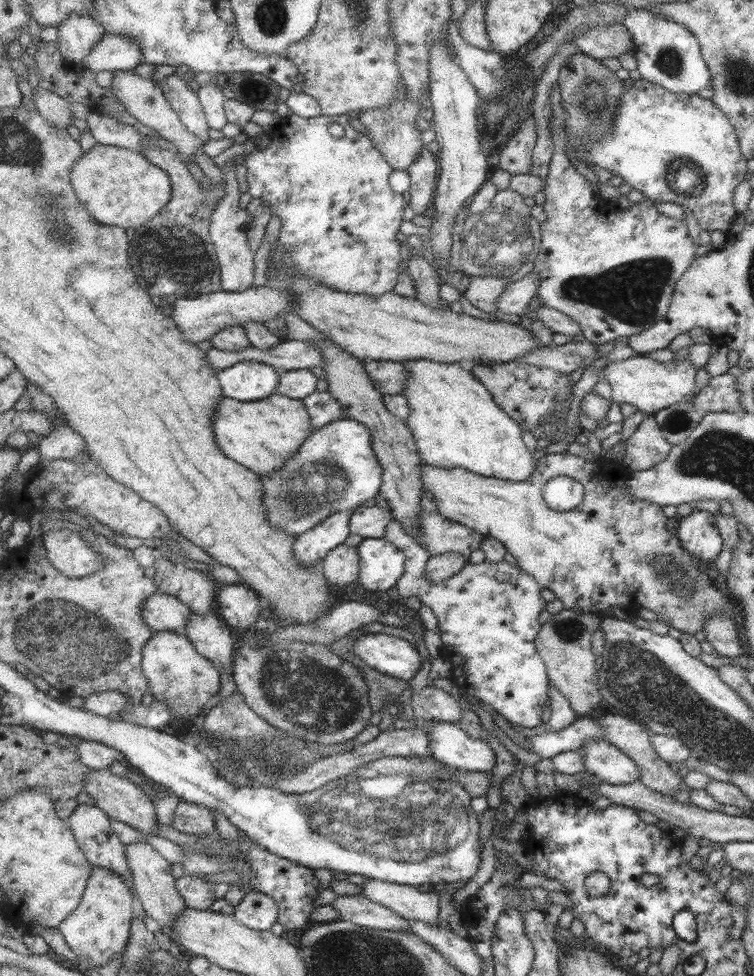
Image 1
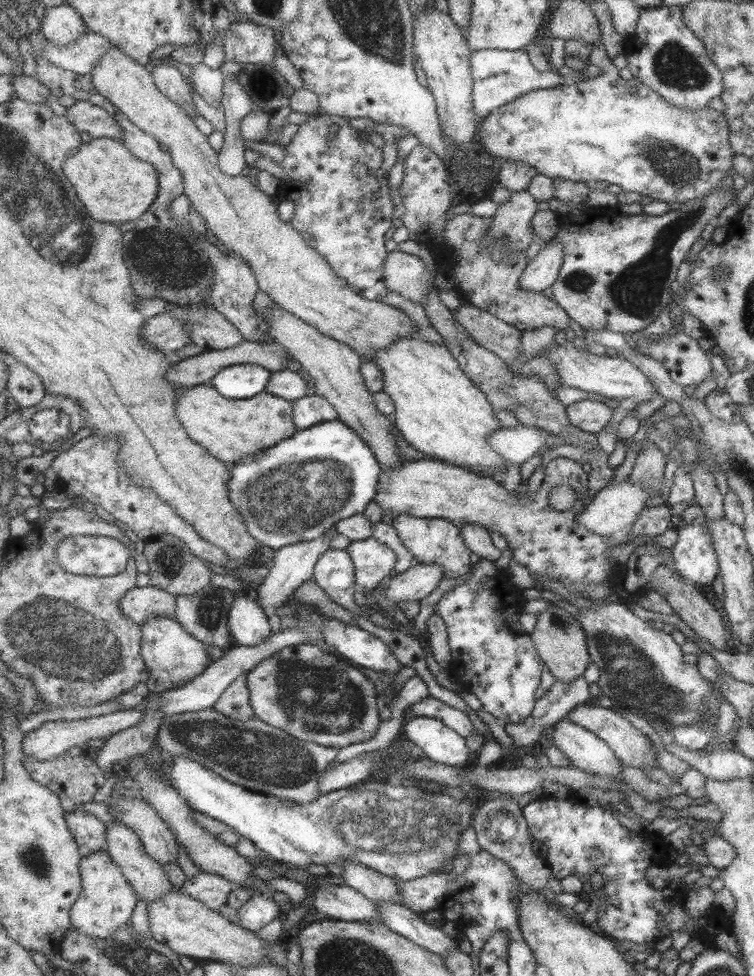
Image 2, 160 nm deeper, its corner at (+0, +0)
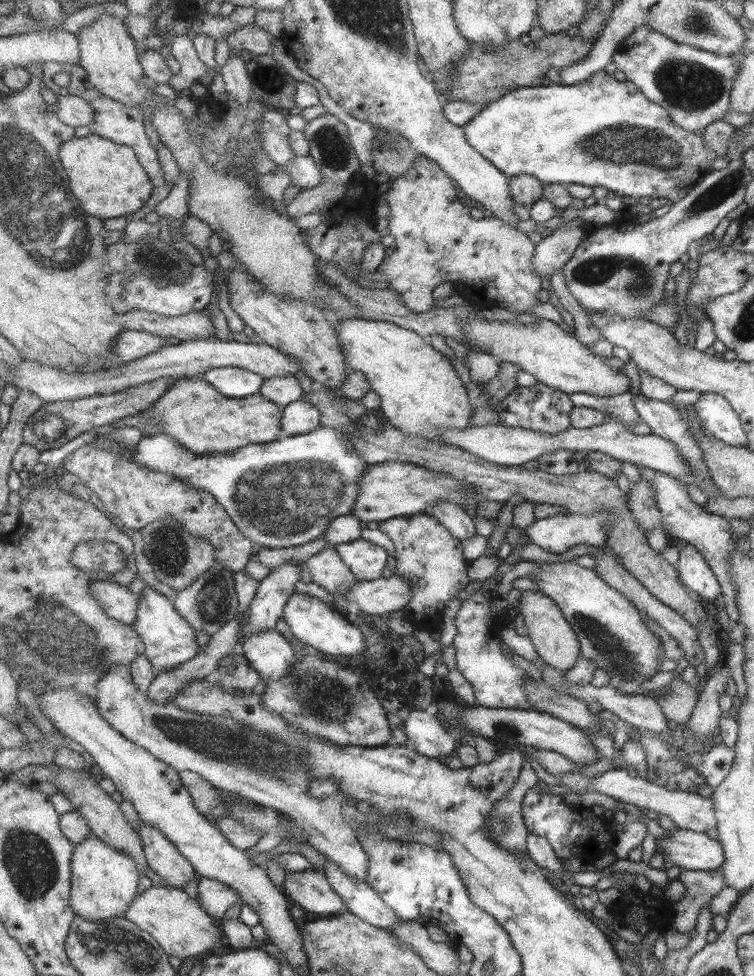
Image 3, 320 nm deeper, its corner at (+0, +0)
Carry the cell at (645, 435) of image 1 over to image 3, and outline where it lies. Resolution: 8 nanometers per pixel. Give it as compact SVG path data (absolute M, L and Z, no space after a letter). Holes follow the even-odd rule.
M641 478L637 483L631 483L626 504L642 532L662 524L660 512L654 501L653 489L646 480Z

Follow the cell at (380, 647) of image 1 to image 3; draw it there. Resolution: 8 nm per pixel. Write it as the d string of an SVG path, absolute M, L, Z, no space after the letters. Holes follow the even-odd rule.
M293 593L284 612L284 621L292 634L303 644L316 649L319 654L335 654L335 656L355 656L365 650L365 636L355 626L352 618L340 613L331 604L325 604L318 597L303 593Z

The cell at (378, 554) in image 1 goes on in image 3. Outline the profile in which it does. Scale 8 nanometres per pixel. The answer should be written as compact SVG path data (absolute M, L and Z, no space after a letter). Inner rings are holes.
M363 538L335 546L359 581L377 580L383 576L389 553L386 548Z

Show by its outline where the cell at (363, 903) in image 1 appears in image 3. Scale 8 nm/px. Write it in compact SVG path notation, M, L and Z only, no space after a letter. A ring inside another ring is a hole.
M311 867L303 872L285 870L281 890L309 912L341 915L349 911L342 896L331 887L326 873L320 868Z

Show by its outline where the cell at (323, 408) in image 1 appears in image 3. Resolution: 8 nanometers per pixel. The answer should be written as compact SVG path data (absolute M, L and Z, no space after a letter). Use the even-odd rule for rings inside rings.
M297 400L283 408L285 414L282 419L279 438L309 434L317 430L321 424L321 411L306 400Z

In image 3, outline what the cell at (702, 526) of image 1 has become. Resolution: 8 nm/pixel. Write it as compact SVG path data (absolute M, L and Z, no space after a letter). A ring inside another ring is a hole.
M686 544L680 546L679 558L674 564L674 569L678 574L678 579L698 600L713 602L719 596L718 580L716 575L711 574L712 569L704 557L695 548Z

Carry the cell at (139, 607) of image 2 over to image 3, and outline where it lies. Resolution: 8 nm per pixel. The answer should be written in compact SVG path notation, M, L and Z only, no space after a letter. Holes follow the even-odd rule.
M111 578L93 581L91 593L109 617L125 625L136 623L139 594L132 592L128 585L119 584Z

